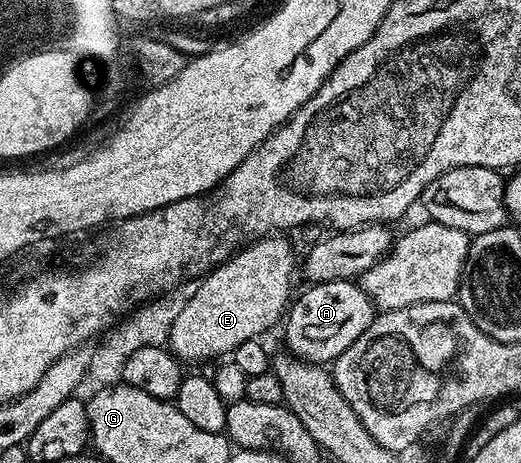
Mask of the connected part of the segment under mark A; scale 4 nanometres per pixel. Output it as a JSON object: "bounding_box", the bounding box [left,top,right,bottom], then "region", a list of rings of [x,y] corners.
{"bounding_box":[283,279,378,365],"region":[[[339,279],[338,281],[326,281],[305,286],[305,291],[293,298],[283,320],[284,343],[289,352],[297,359],[305,359],[308,363],[321,365],[331,364],[343,351],[350,349],[362,333],[366,333],[368,326],[376,320],[378,308],[372,304],[372,298],[361,289],[359,282],[351,279]]]}

